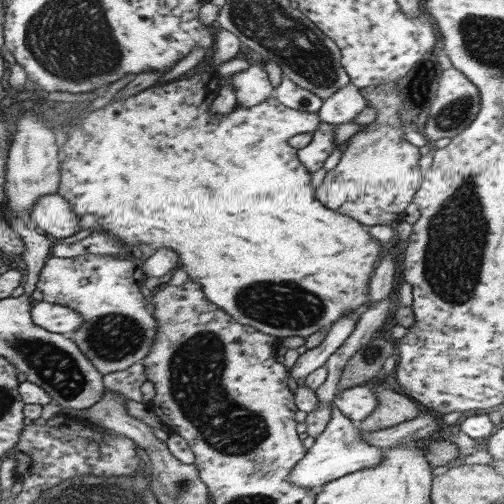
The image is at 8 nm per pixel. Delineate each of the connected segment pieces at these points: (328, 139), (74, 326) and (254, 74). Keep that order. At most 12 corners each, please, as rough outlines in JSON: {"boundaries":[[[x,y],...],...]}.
{"boundaries":[[[321,122],[309,144],[298,150],[307,170],[322,168],[337,147],[335,125]],[[37,302],[33,321],[49,332],[70,335],[85,323],[63,305]],[[263,65],[221,78],[236,88],[238,104],[257,106],[275,87]]]}

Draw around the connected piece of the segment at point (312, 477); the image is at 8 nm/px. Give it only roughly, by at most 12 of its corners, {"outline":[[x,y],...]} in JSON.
{"outline":[[332,404],[290,481],[313,488],[382,461]]}

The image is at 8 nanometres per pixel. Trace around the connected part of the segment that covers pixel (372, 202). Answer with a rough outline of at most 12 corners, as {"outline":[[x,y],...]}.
{"outline":[[391,82],[361,87],[375,120],[347,140],[319,202],[396,225],[422,179]]}

